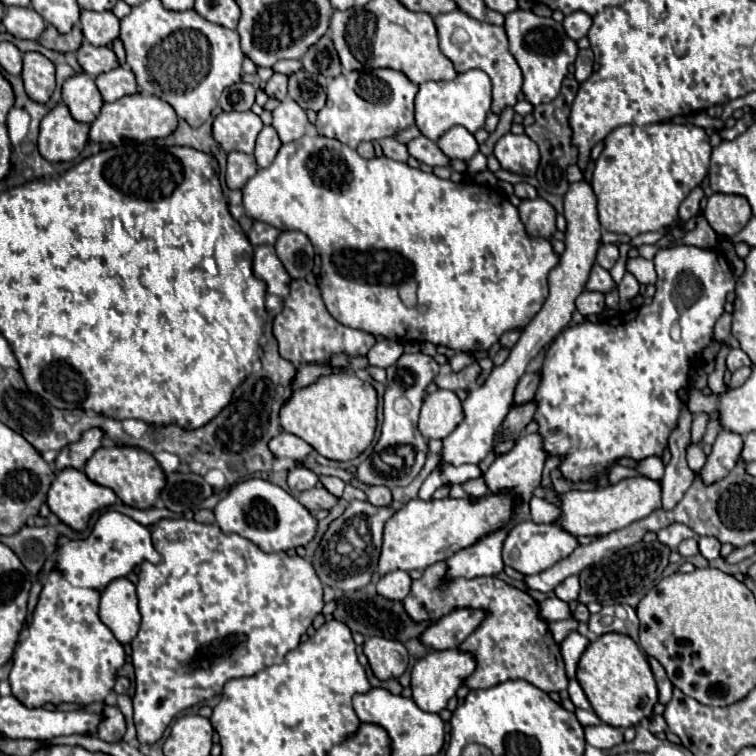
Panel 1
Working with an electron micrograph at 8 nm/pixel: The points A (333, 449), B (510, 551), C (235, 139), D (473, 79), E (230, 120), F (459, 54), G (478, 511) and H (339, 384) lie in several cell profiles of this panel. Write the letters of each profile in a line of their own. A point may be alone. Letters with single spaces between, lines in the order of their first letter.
A H
B
C E
D
F
G

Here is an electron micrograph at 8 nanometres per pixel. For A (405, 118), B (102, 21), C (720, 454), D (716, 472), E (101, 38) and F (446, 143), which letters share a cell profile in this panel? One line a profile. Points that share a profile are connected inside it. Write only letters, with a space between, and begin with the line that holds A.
A
B E
C D
F

